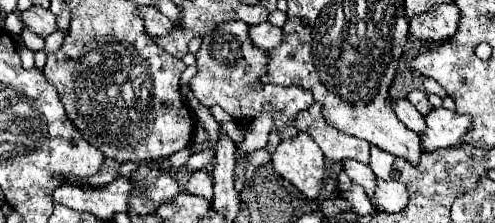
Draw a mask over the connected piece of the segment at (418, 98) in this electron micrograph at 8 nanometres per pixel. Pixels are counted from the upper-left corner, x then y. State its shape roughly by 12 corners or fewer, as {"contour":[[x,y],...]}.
{"contour":[[411,90],[409,102],[423,114],[431,112],[431,104],[423,90]]}

